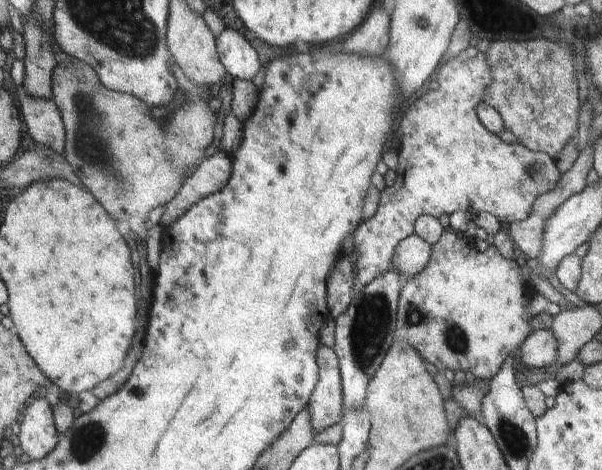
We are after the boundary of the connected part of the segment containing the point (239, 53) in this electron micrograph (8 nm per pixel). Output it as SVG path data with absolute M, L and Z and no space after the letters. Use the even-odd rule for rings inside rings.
M224 28L217 35L216 43L221 62L234 79L254 79L262 69L256 49L236 29Z

